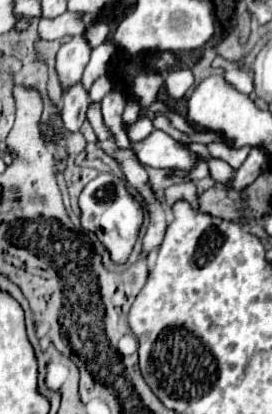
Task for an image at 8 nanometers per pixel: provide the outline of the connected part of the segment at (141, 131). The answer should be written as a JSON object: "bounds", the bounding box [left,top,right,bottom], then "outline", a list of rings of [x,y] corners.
{"bounds":[127,119,153,141],"outline":[[[139,119],[137,123],[133,123],[133,125],[127,129],[131,141],[143,141],[143,139],[147,139],[147,137],[151,135],[151,131],[153,131],[153,125],[151,125],[151,121],[147,121],[147,119]]]}

